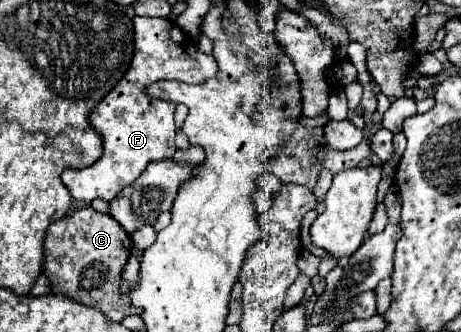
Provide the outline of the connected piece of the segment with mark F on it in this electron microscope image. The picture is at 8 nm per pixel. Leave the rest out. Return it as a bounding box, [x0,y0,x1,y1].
[62,16,218,204]

